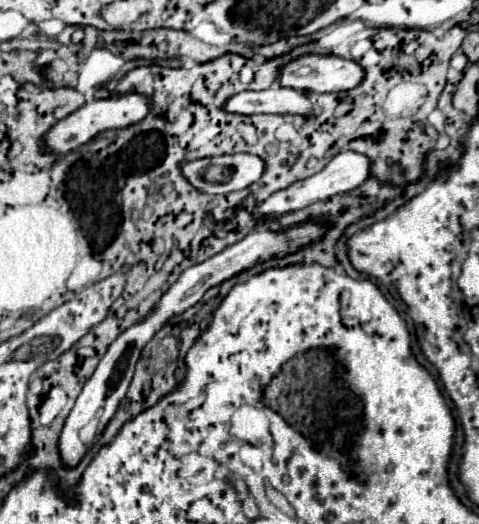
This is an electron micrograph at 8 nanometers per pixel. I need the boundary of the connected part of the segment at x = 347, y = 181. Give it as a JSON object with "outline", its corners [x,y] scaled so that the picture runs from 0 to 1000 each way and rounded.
{"outline":[[[712,288],[708,296],[699,296],[691,303],[691,311],[678,323],[670,323],[653,338],[620,345],[620,349],[578,365],[578,368],[570,368],[549,387],[541,387],[528,399],[528,410],[549,418],[549,414],[578,414],[578,410],[612,406],[612,403],[624,403],[633,395],[645,395],[658,384],[674,384],[674,380],[687,380],[687,376],[708,372],[708,368],[729,368],[741,357],[749,357],[766,338],[770,338],[770,303],[762,296],[754,296],[754,292],[741,292],[741,288]]]}

